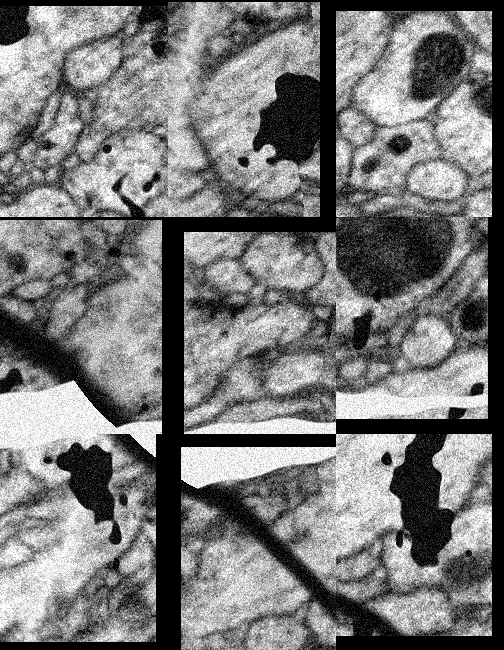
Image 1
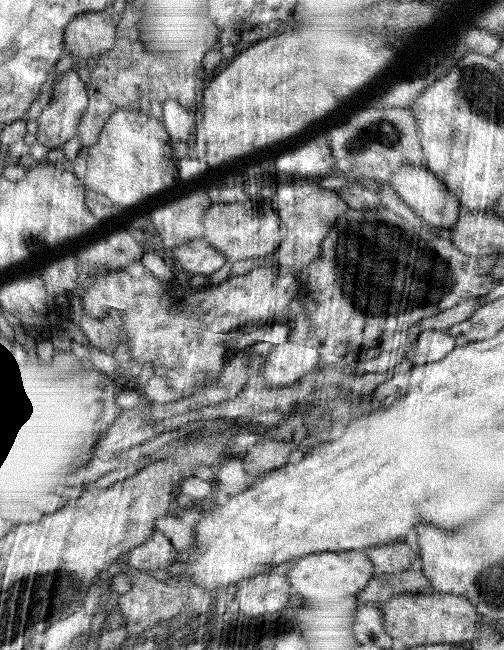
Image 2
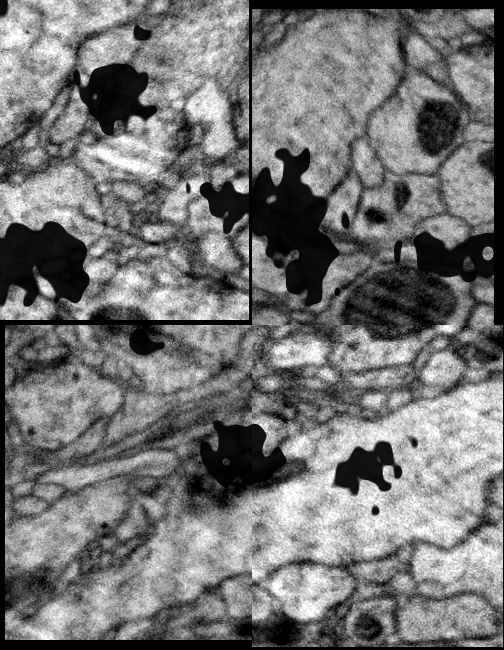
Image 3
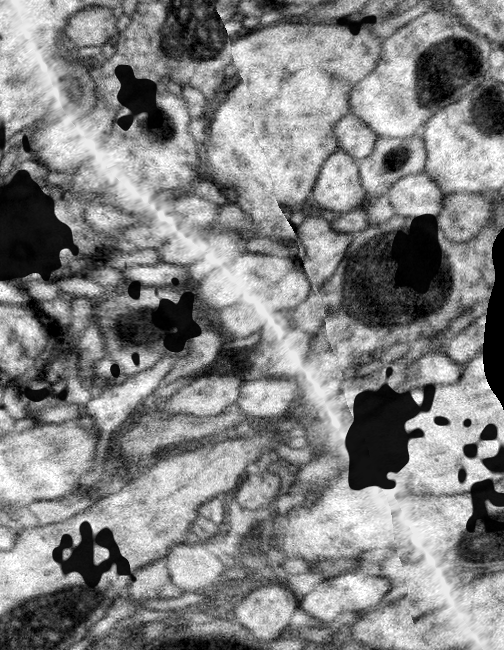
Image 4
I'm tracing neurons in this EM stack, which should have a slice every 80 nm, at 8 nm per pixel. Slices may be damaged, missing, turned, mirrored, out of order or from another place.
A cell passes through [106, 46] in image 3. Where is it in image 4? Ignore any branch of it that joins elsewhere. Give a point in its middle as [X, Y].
[95, 26]

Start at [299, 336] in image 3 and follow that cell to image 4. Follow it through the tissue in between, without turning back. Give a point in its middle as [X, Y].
[268, 399]

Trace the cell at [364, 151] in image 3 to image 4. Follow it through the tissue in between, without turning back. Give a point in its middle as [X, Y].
[352, 135]

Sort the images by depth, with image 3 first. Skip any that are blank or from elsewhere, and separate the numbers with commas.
3, 1, 2, 4

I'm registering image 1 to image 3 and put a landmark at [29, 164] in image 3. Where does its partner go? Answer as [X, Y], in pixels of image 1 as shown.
[19, 186]

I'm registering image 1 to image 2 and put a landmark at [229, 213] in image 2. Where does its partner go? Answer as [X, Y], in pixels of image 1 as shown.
[267, 245]

